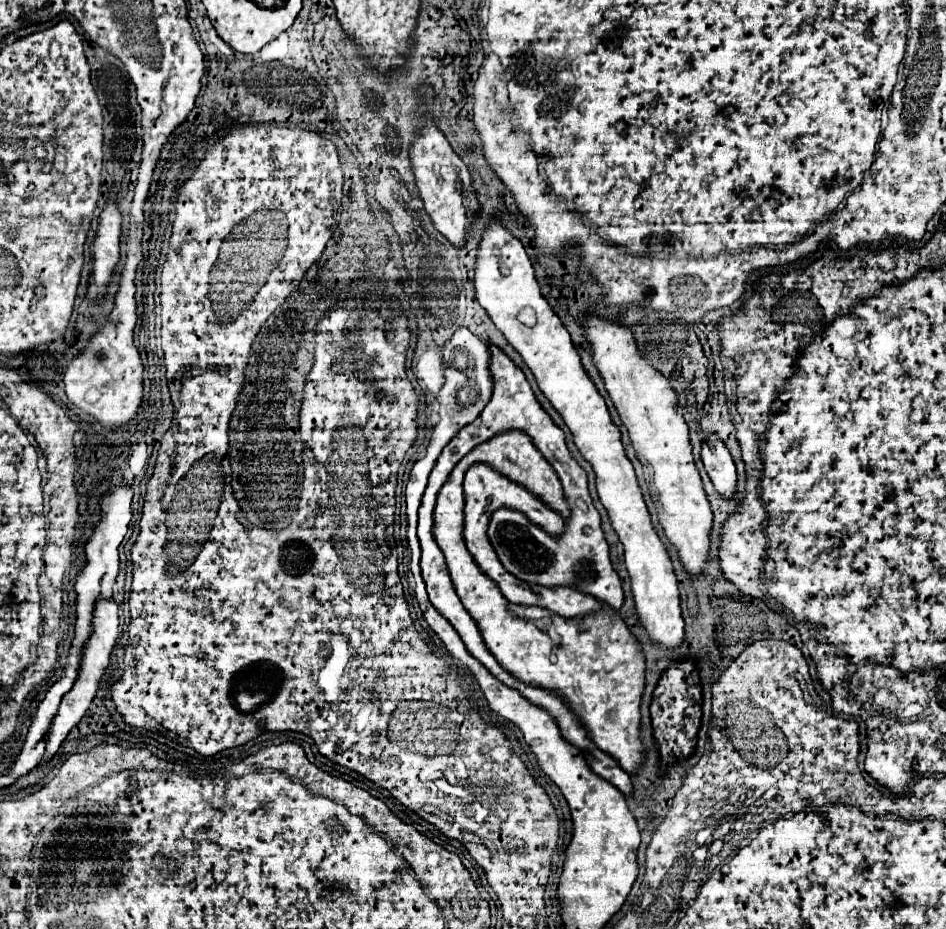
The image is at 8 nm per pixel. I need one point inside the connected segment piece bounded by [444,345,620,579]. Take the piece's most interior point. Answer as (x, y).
(512, 406)

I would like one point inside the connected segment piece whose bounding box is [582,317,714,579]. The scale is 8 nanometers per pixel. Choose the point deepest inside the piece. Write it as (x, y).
(648, 407)

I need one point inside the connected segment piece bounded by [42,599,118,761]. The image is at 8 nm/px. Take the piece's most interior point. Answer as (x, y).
(98, 652)

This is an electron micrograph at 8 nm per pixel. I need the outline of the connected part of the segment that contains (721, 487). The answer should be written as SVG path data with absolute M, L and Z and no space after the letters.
M710 435L704 441L702 461L704 461L704 469L710 475L716 491L724 499L732 499L736 495L736 467L734 467L734 461L728 449L716 435Z

